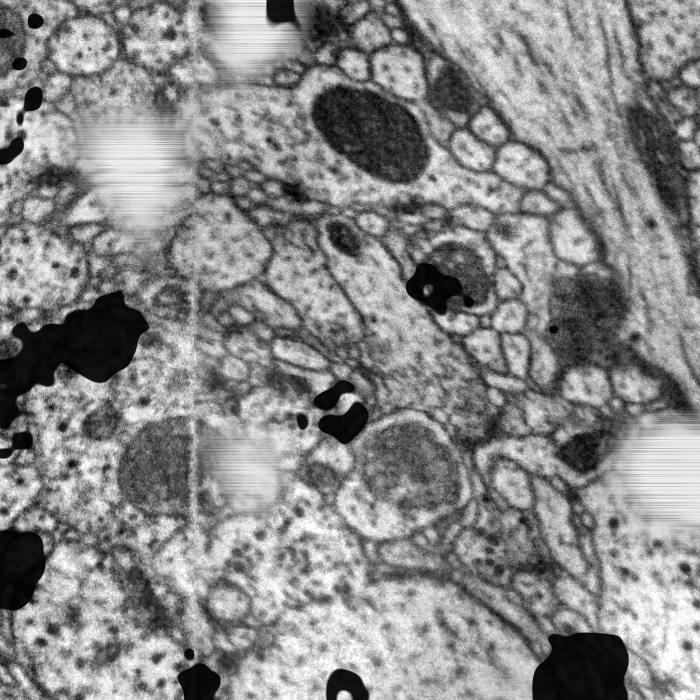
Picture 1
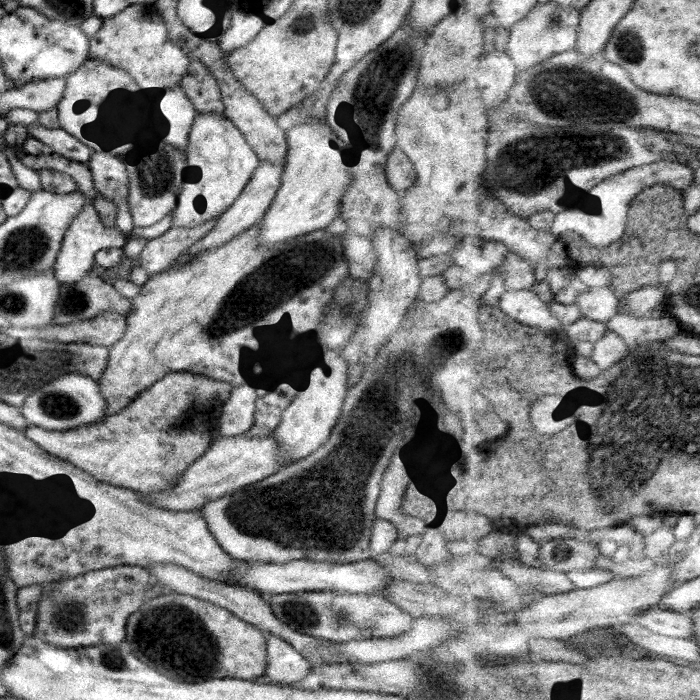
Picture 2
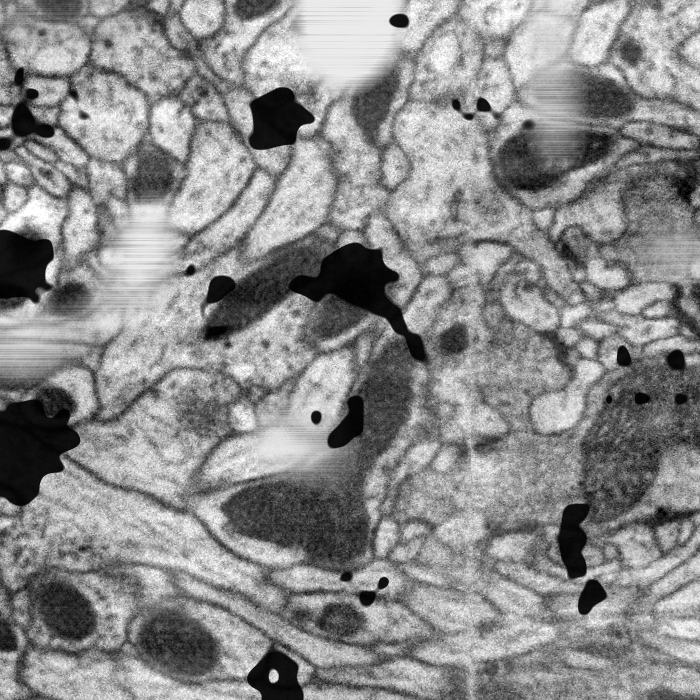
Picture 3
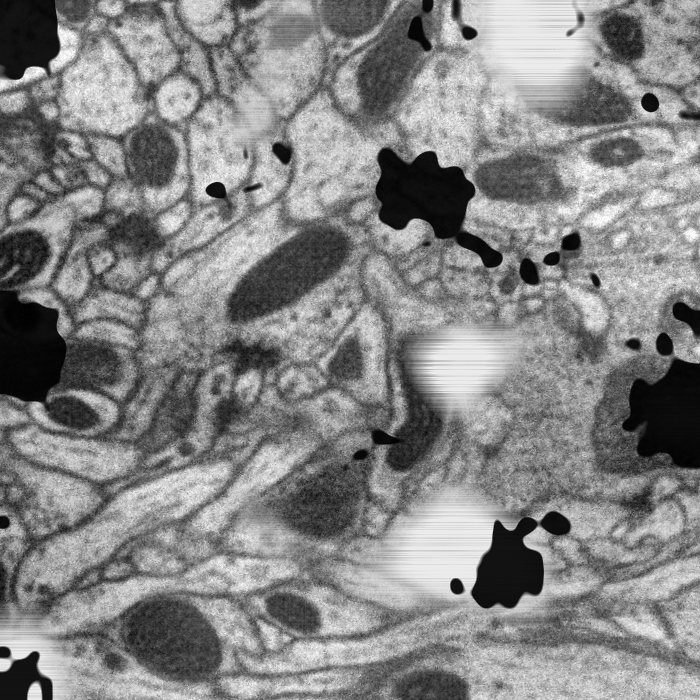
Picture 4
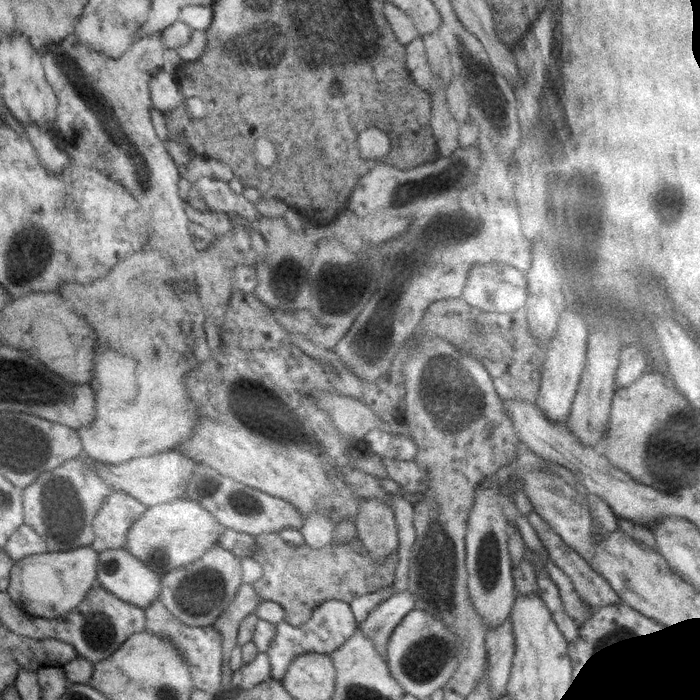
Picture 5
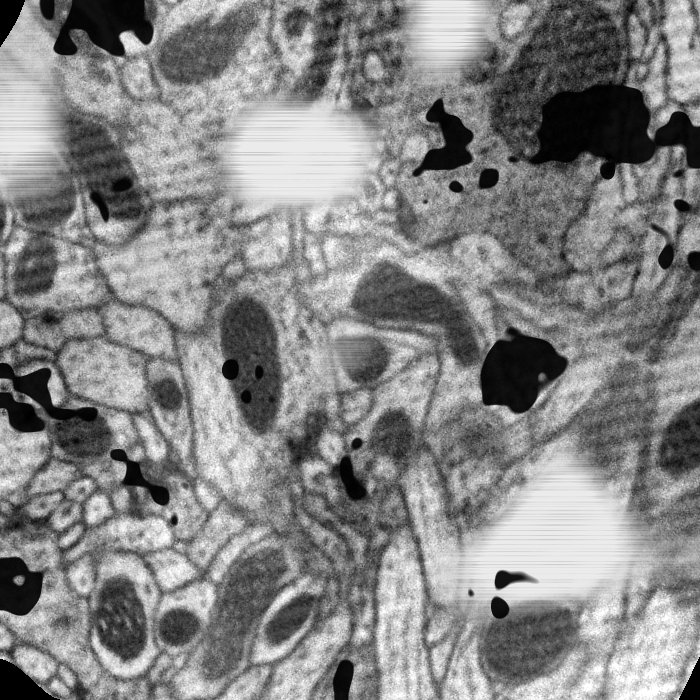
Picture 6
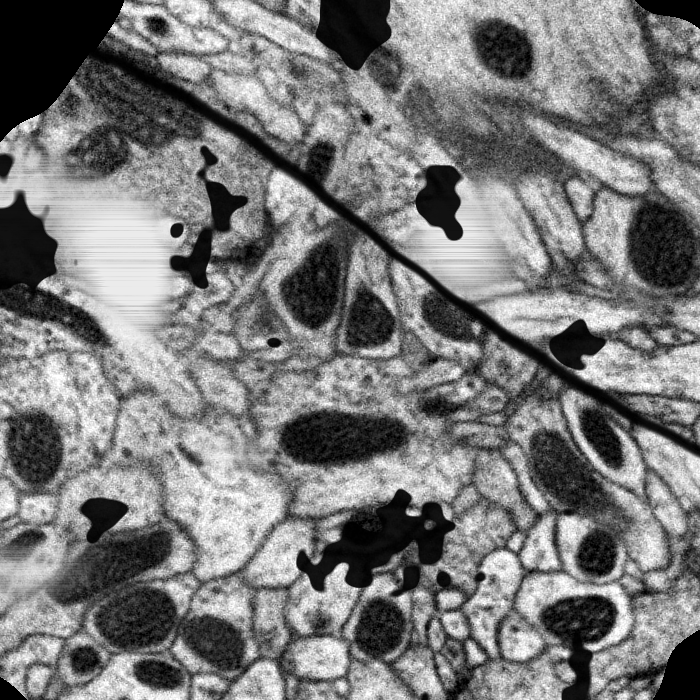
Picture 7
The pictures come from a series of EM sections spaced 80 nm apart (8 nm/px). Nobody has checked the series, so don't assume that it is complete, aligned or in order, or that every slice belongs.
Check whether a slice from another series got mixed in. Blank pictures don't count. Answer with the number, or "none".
1

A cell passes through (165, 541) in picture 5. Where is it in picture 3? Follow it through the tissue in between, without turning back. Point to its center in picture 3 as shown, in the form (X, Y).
(217, 168)

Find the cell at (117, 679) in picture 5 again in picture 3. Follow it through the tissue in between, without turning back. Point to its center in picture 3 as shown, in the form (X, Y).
(108, 118)

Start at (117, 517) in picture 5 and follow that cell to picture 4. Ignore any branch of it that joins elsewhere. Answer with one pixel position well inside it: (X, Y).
(247, 100)

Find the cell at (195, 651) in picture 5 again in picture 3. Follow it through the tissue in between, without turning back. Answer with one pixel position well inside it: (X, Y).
(107, 183)

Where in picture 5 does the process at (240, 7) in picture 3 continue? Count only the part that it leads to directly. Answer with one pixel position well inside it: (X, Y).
(25, 542)

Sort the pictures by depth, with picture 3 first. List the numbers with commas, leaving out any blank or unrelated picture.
3, 2, 4, 6, 7, 5

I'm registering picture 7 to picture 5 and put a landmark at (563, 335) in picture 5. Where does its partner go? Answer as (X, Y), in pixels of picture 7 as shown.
(508, 221)

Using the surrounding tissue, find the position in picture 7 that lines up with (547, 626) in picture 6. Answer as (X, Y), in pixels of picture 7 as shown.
(653, 221)

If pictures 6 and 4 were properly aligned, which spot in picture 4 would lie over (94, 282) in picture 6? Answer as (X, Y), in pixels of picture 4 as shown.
(296, 91)

